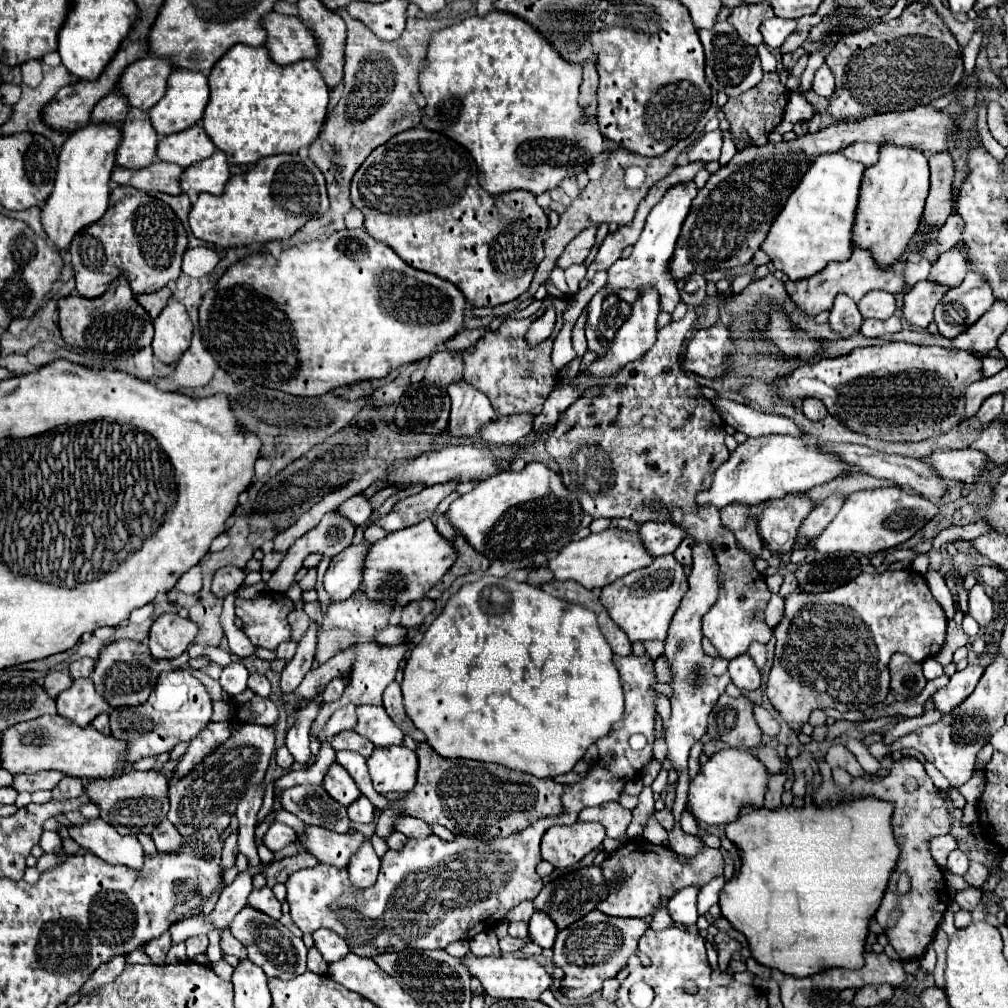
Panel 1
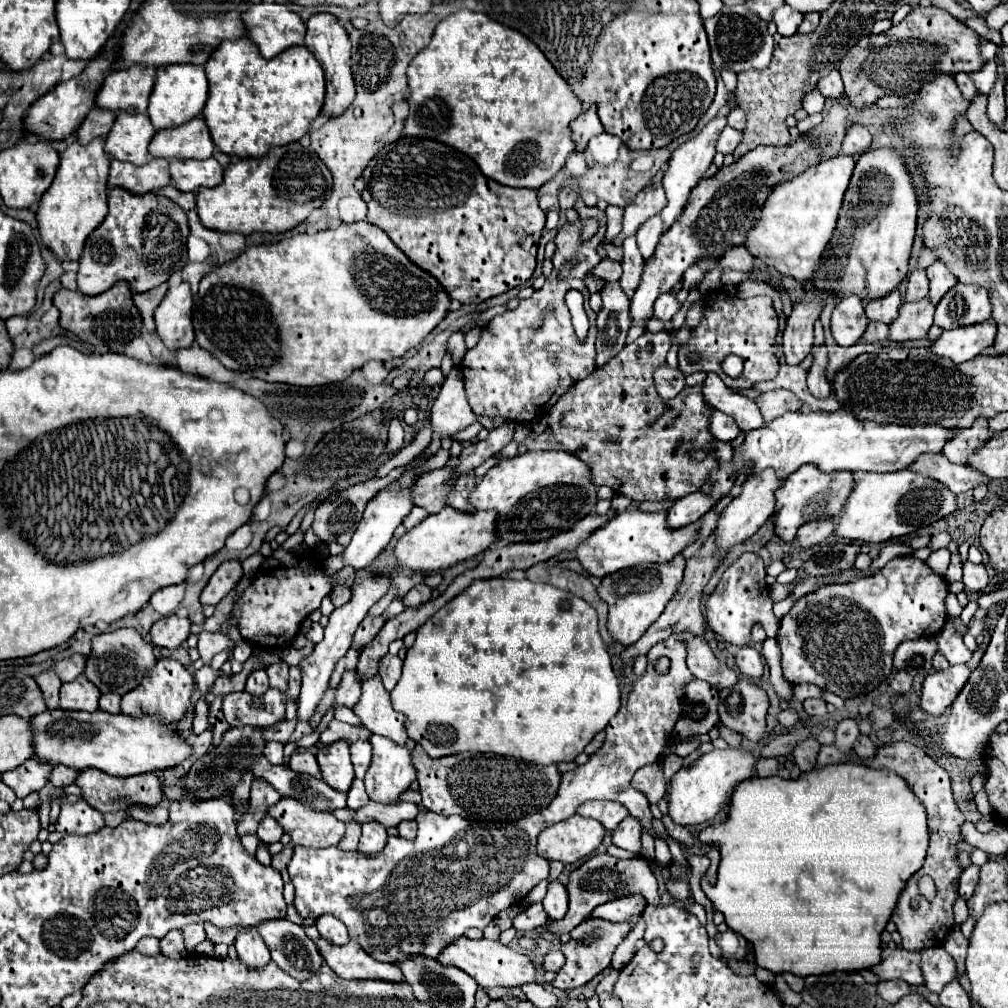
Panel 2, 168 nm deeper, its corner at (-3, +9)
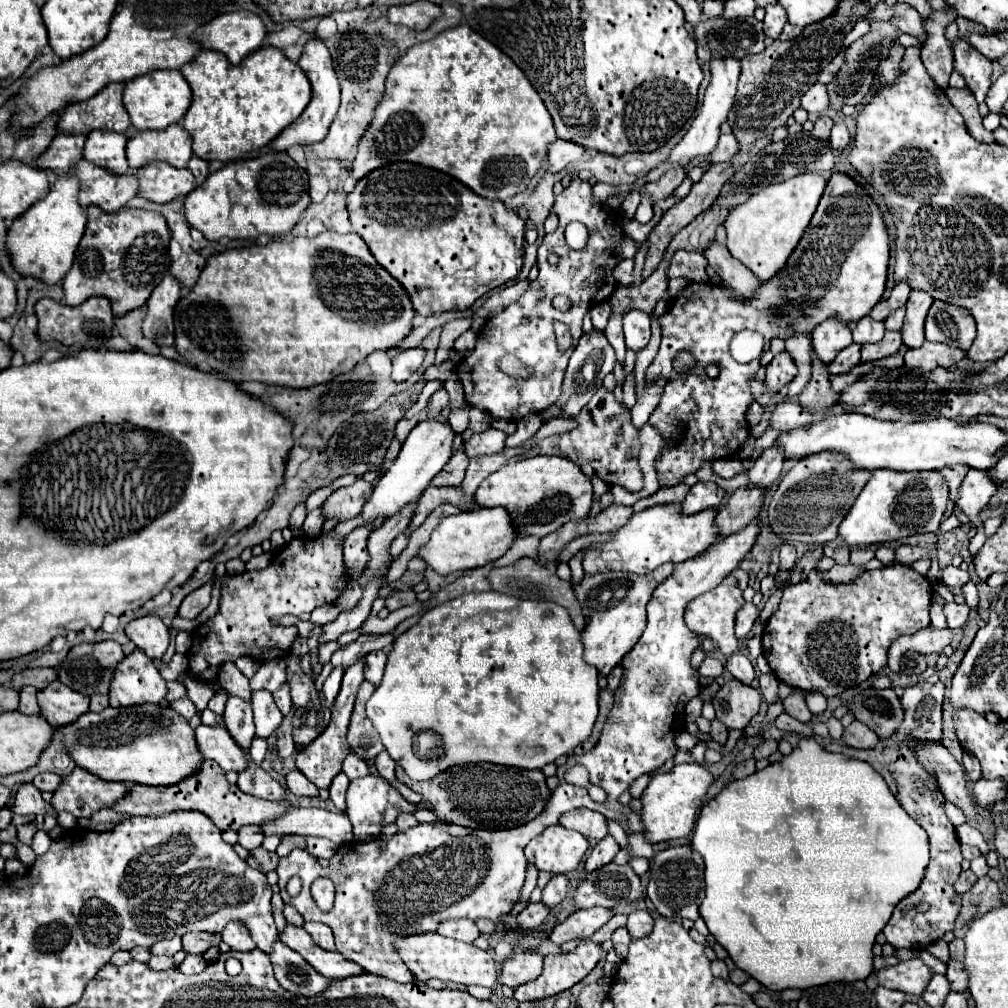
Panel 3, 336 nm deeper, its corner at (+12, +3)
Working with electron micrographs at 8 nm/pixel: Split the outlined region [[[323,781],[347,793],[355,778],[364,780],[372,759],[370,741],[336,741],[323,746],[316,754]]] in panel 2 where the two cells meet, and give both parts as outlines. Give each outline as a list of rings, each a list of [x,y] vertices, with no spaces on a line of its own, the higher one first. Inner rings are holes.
[[[336,741],[332,745],[323,746],[316,754],[323,781],[345,794],[356,778],[349,747],[350,741]]]
[[[354,741],[349,750],[356,778],[364,780],[372,759],[372,745],[370,741]]]

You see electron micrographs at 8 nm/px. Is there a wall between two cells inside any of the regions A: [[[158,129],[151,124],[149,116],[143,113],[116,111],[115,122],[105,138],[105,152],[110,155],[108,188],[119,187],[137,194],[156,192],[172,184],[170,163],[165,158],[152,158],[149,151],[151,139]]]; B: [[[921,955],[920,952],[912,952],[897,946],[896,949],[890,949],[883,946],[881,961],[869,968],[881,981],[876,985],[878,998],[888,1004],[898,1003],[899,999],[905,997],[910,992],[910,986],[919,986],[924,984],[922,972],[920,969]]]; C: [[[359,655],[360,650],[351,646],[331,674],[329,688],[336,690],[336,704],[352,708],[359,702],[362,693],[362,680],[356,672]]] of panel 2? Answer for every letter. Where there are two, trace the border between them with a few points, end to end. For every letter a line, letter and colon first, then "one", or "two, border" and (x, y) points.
A: two, border (112, 158), (130, 161), (138, 165), (152, 158)
B: two, border (881, 980), (901, 978), (910, 985)
C: two, border (355, 671), (347, 670), (342, 675), (335, 689)

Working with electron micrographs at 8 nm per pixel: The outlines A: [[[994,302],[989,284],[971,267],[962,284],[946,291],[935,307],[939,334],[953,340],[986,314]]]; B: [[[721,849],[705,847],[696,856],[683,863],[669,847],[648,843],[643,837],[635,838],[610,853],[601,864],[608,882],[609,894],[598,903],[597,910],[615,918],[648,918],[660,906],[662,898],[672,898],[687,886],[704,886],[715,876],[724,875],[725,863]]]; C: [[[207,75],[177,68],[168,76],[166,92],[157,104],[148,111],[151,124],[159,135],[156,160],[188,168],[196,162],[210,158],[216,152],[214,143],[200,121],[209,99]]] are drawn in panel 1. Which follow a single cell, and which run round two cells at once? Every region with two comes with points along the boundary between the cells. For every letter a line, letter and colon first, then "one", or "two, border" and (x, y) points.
A: one
B: one
C: two, border (199, 122), (175, 133), (159, 137)

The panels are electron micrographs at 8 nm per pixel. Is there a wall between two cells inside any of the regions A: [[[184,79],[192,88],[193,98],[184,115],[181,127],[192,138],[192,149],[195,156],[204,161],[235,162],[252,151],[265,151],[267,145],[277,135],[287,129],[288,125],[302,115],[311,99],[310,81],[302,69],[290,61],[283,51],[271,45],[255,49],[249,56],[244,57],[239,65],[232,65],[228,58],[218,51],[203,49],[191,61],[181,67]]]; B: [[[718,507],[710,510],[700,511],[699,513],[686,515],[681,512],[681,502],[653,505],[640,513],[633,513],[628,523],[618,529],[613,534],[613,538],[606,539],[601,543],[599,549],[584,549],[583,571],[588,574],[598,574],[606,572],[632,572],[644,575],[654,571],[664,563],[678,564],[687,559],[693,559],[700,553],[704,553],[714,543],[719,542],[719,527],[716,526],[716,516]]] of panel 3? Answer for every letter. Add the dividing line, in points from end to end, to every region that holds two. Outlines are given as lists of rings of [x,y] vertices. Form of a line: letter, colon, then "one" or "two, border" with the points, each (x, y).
A: one
B: one

